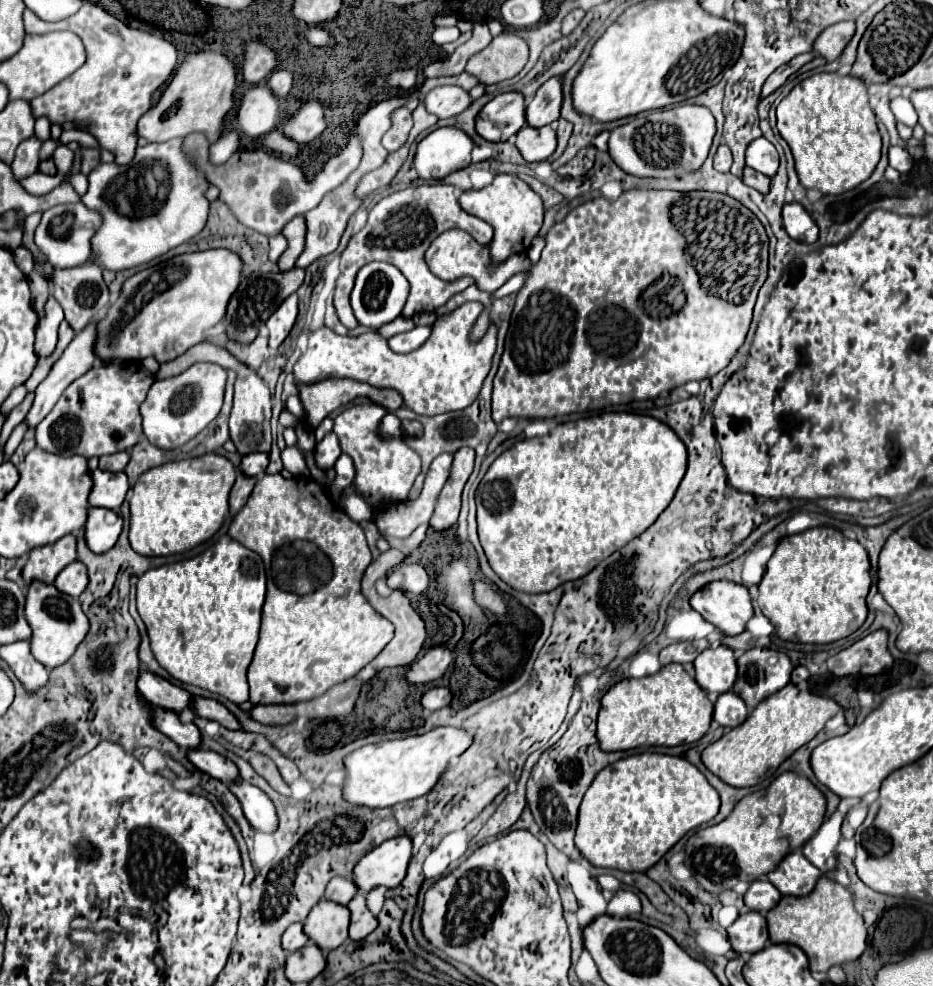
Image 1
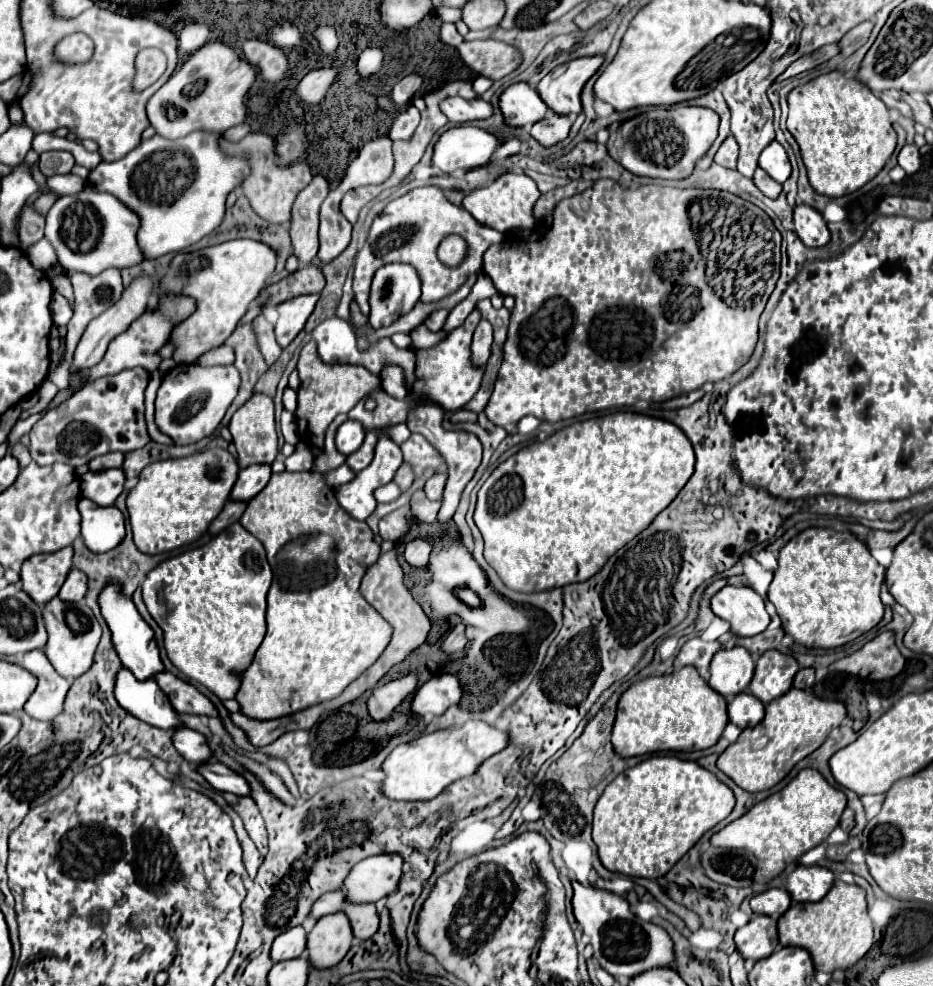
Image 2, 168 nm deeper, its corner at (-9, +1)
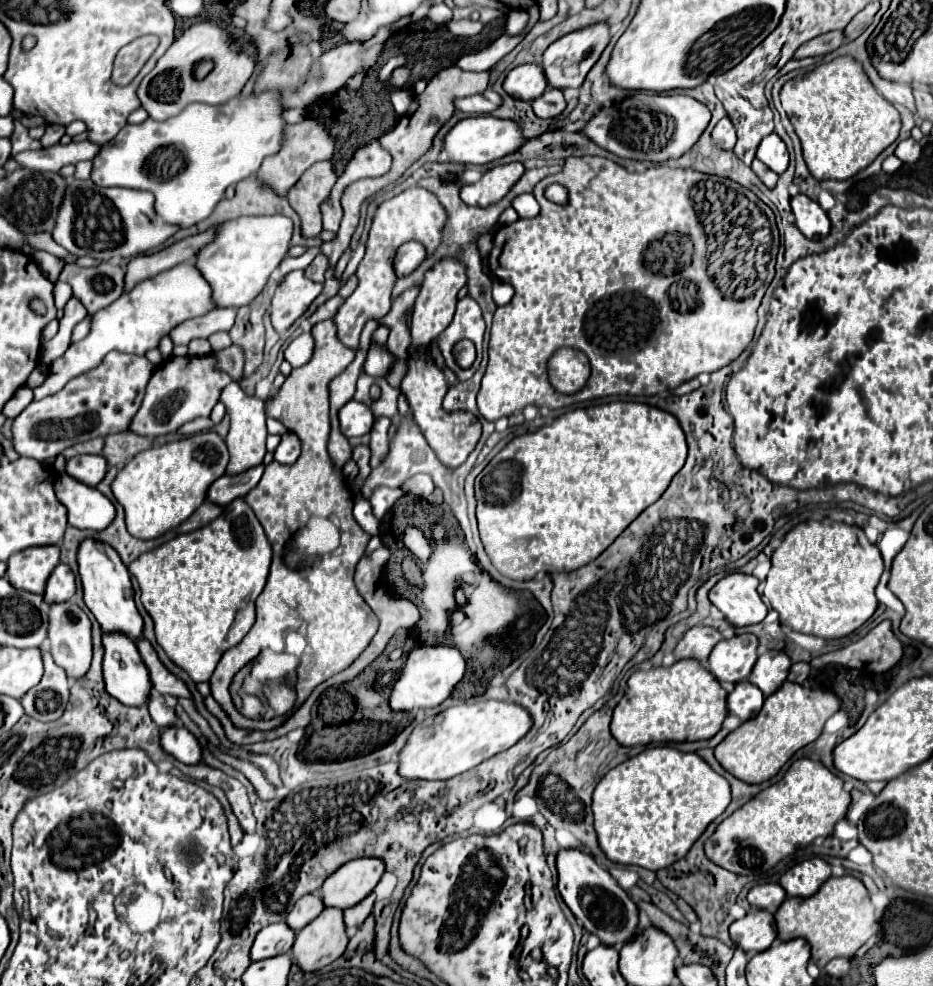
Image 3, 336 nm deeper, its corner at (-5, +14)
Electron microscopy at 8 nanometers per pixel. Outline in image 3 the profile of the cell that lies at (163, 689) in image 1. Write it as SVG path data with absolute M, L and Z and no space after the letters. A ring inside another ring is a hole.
M96 540L82 542L78 550L78 566L80 566L80 578L84 586L84 602L100 622L102 630L108 634L126 634L132 640L142 640L144 632L144 620L134 604L134 590L130 582L128 568L112 550L112 546Z

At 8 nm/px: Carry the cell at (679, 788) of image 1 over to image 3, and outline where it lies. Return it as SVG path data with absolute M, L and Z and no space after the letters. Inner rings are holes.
M656 746L612 768L594 790L594 828L598 844L608 860L618 864L636 864L646 870L660 870L680 860L706 826L730 804L730 784L716 774L698 754L680 752L670 746Z

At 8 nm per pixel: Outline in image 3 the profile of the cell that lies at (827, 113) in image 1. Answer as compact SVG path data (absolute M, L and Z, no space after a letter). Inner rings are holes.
M848 56L834 58L788 80L782 86L780 100L802 142L804 162L816 180L854 176L898 138L898 110L878 94L862 66Z

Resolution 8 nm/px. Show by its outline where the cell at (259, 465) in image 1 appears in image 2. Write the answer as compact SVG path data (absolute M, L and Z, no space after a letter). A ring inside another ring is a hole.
M252 465L240 471L238 481L230 491L232 501L250 501L256 493L260 493L270 479L270 465Z

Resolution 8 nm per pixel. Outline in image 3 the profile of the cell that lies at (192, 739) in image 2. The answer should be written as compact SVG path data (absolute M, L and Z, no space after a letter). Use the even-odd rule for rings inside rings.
M152 692L152 700L148 702L148 710L150 710L152 720L154 720L160 728L170 728L170 726L178 726L178 724L180 724L178 714L174 712L174 708L170 708L170 706L164 702L164 696L162 696L162 694Z

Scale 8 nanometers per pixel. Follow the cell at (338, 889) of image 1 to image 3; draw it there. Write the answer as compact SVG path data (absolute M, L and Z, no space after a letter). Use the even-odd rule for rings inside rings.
M306 894L306 896L302 896L302 898L294 904L294 908L290 910L286 922L288 922L288 926L292 926L294 932L298 932L298 930L302 930L308 922L312 922L322 910L324 910L322 896L318 896L318 894Z

